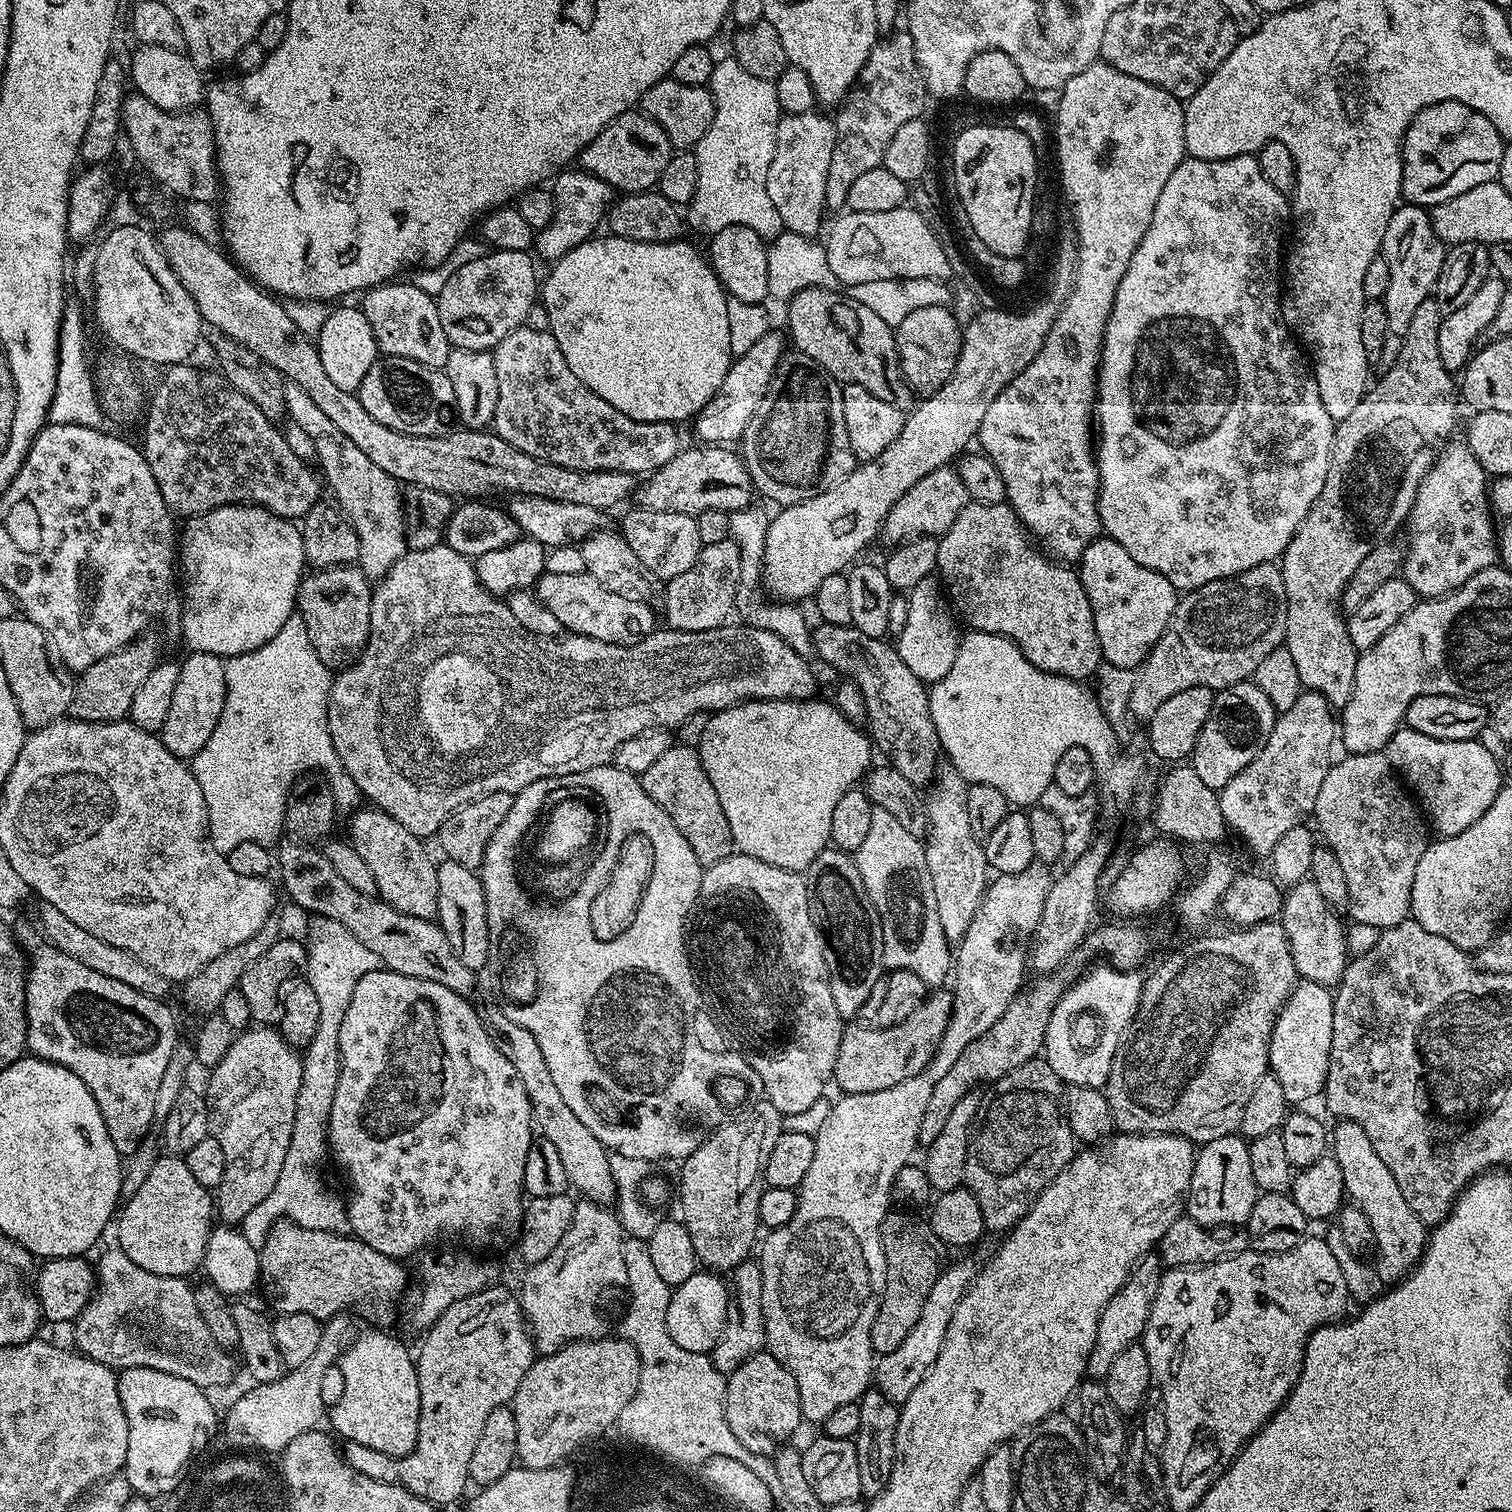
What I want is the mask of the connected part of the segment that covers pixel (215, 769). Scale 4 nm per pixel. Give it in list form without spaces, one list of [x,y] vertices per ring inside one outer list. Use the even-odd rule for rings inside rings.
[[[298,614],[286,618],[282,630],[278,630],[278,634],[274,634],[266,646],[258,646],[258,650],[246,654],[227,657],[224,669],[226,706],[222,706],[222,718],[218,718],[218,726],[214,726],[214,734],[210,734],[206,746],[202,746],[202,750],[198,750],[198,754],[190,761],[194,778],[198,786],[202,786],[202,798],[206,798],[208,837],[212,839],[214,850],[226,854],[242,842],[275,845],[285,831],[288,791],[299,776],[327,776],[337,809],[355,809],[362,800],[360,787],[344,770],[328,729],[328,699],[334,676],[322,658],[314,654],[304,619]]]

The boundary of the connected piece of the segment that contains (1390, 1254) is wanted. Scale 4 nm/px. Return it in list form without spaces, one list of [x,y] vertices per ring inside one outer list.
[[[1341,1119],[1337,1124],[1340,1125],[1336,1129],[1333,1127],[1330,1132],[1330,1152],[1335,1156],[1338,1166],[1342,1166],[1342,1182],[1347,1199],[1355,1207],[1360,1208],[1362,1214],[1366,1214],[1370,1226],[1374,1229],[1374,1242],[1376,1243],[1374,1267],[1378,1278],[1385,1286],[1399,1284],[1420,1263],[1420,1257],[1424,1255],[1428,1243],[1429,1229],[1418,1218],[1418,1214],[1410,1210],[1410,1202],[1406,1202],[1406,1197],[1403,1196],[1394,1174],[1390,1174],[1390,1166],[1386,1166],[1386,1162],[1378,1158],[1370,1138],[1366,1138],[1366,1130],[1362,1130],[1362,1126],[1358,1126],[1353,1120]]]

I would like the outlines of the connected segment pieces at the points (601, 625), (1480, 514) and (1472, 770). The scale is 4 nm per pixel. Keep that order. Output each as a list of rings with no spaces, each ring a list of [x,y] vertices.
[[[545,572],[536,581],[534,591],[538,599],[546,606],[546,610],[550,610],[554,614],[554,618],[558,618],[558,622],[562,622],[569,633],[578,636],[589,636],[607,644],[636,644],[639,640],[649,636],[651,632],[657,631],[658,628],[656,616],[652,613],[655,612],[653,605],[643,604],[634,598],[622,598],[622,594],[614,594],[610,590],[606,590],[606,586],[602,586],[602,582],[590,578],[587,572],[582,574],[550,574]]]
[[[1448,442],[1443,445],[1436,453],[1436,461],[1432,463],[1432,469],[1422,478],[1422,482],[1418,486],[1418,494],[1414,498],[1414,506],[1410,510],[1406,521],[1406,532],[1408,528],[1408,548],[1402,552],[1402,578],[1410,584],[1415,590],[1417,597],[1425,600],[1432,600],[1436,596],[1445,596],[1454,591],[1458,586],[1462,586],[1462,582],[1466,582],[1470,578],[1474,578],[1474,574],[1478,574],[1478,570],[1486,570],[1493,567],[1498,560],[1498,528],[1492,525],[1494,521],[1493,513],[1490,511],[1490,477],[1485,472],[1482,465],[1478,462],[1478,458],[1474,458],[1474,454],[1468,449],[1467,443],[1452,444]]]
[[[1401,726],[1390,738],[1386,755],[1392,771],[1410,789],[1411,795],[1418,801],[1419,807],[1426,813],[1431,827],[1433,829],[1436,827],[1440,831],[1437,833],[1441,837],[1462,834],[1462,830],[1466,830],[1466,826],[1474,826],[1474,822],[1478,822],[1478,818],[1482,818],[1482,814],[1486,814],[1486,810],[1490,810],[1494,798],[1498,798],[1502,787],[1501,761],[1494,754],[1490,754],[1490,750],[1486,750],[1486,746],[1482,746],[1479,739],[1430,738],[1430,734],[1418,734],[1418,730]]]

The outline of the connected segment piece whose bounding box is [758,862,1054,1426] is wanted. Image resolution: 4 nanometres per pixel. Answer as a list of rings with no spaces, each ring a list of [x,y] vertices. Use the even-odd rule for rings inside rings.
[[[1034,862],[1026,870],[1022,870],[1022,874],[997,875],[987,885],[984,899],[980,901],[980,909],[974,914],[974,922],[970,922],[970,930],[966,930],[966,934],[961,938],[954,952],[956,988],[951,989],[952,1020],[946,1026],[946,1034],[938,1042],[936,1052],[930,1058],[930,1062],[918,1074],[914,1074],[914,1078],[906,1078],[906,1082],[898,1082],[898,1086],[890,1086],[890,1090],[874,1090],[866,1094],[844,1094],[839,1097],[840,1101],[837,1099],[833,1103],[830,1114],[826,1114],[826,1122],[822,1122],[822,1130],[818,1130],[814,1137],[816,1141],[814,1163],[810,1166],[810,1170],[806,1170],[806,1178],[802,1178],[800,1183],[798,1206],[794,1210],[794,1218],[790,1218],[790,1222],[786,1222],[786,1226],[771,1229],[767,1233],[768,1237],[765,1240],[763,1237],[762,1243],[759,1245],[758,1263],[762,1270],[762,1314],[766,1322],[764,1343],[767,1351],[771,1352],[774,1358],[778,1358],[778,1362],[782,1362],[782,1366],[786,1370],[790,1370],[790,1374],[794,1374],[794,1382],[798,1382],[801,1417],[805,1421],[813,1420],[816,1426],[823,1425],[824,1420],[830,1418],[830,1414],[834,1414],[834,1410],[838,1410],[838,1406],[857,1403],[860,1397],[869,1391],[870,1385],[873,1383],[874,1353],[870,1342],[870,1326],[878,1314],[878,1306],[886,1282],[886,1258],[884,1257],[884,1242],[880,1239],[880,1227],[884,1221],[884,1215],[890,1210],[892,1183],[898,1174],[898,1170],[902,1170],[913,1159],[912,1151],[918,1148],[920,1144],[922,1114],[926,1114],[926,1106],[930,1102],[930,1094],[934,1094],[934,1086],[938,1086],[941,1078],[954,1067],[954,1062],[958,1062],[962,1050],[966,1050],[966,1046],[970,1046],[970,1042],[982,1038],[982,1034],[986,1034],[986,1030],[990,1030],[990,1026],[994,1026],[994,1022],[998,1022],[998,1018],[1002,1018],[1002,1014],[1006,1014],[1006,1006],[1010,1006],[1010,1002],[1021,992],[1022,985],[1025,983],[1026,952],[1025,949],[1023,952],[1016,945],[1015,936],[1020,936],[1023,932],[1025,934],[1035,932],[1036,924],[1042,918],[1042,906],[1046,902],[1046,894],[1054,879],[1053,873],[1048,872],[1051,872],[1049,865]]]

